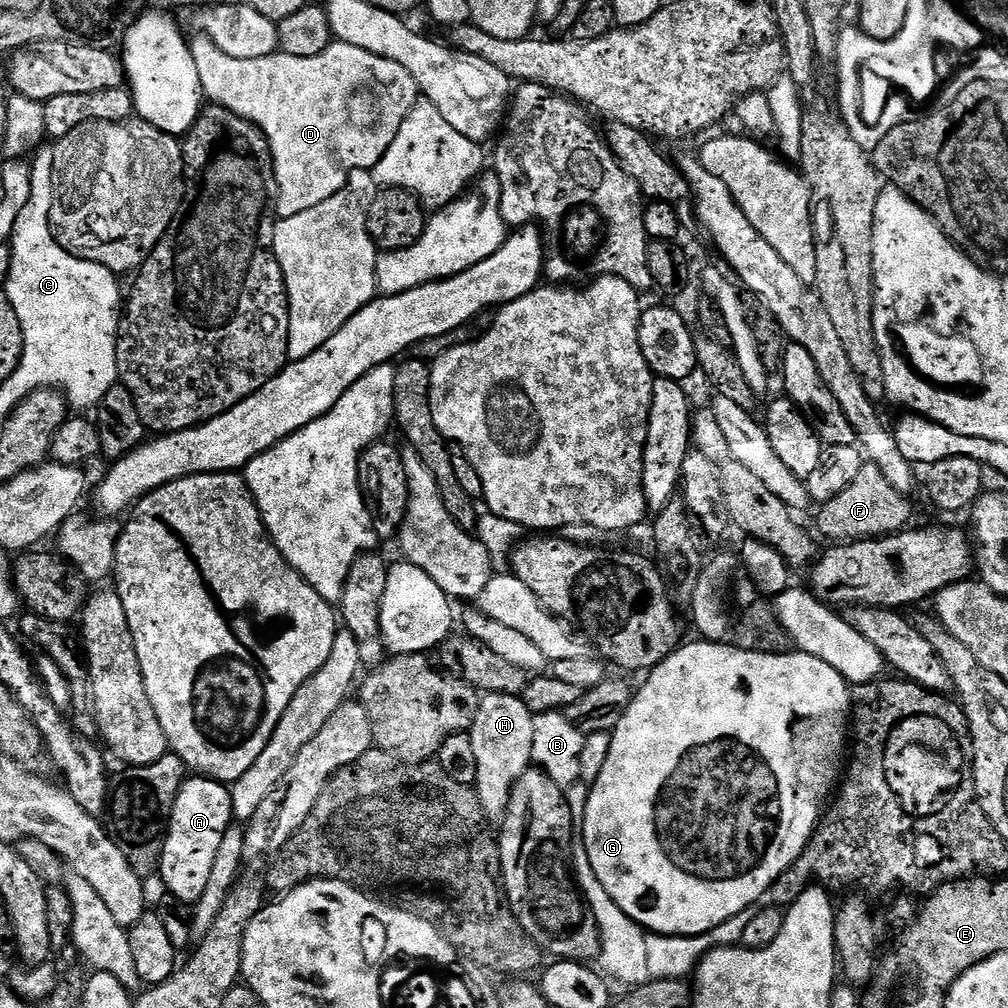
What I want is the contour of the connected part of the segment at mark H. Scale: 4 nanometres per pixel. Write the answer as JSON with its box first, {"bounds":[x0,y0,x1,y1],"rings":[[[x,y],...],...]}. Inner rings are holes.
{"bounds":[470,692,534,821],"rings":[[[490,692],[480,701],[480,709],[472,723],[470,735],[478,761],[474,787],[489,821],[503,821],[504,815],[508,813],[514,782],[533,763],[534,720],[534,713],[524,705],[520,696]]]}

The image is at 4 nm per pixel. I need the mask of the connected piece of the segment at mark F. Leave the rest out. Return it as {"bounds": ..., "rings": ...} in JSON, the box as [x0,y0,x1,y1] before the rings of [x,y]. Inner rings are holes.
{"bounds":[815,462,912,542],"rings":[[[866,462],[854,482],[850,482],[838,498],[830,498],[830,502],[819,505],[815,531],[829,536],[832,542],[867,540],[905,531],[910,524],[908,519],[912,516],[912,508],[904,500],[907,500],[905,493],[894,490],[890,482],[886,482],[882,470]]]}

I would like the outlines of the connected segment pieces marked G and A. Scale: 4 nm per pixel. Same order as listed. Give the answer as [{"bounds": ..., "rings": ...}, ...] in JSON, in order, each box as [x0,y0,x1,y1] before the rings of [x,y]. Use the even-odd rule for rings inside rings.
[{"bounds":[584,642,852,936],"rings":[[[731,642],[699,643],[700,644],[681,643],[680,647],[670,653],[659,666],[651,669],[651,671],[647,673],[648,681],[646,681],[640,689],[635,689],[628,709],[622,714],[622,718],[616,728],[613,728],[611,731],[612,741],[610,742],[610,755],[606,757],[606,766],[602,766],[602,774],[598,774],[596,781],[589,787],[588,801],[586,802],[584,826],[586,851],[599,882],[602,882],[606,888],[606,892],[610,894],[614,902],[621,907],[621,910],[624,911],[634,923],[640,925],[642,929],[647,930],[649,933],[659,934],[661,936],[701,936],[710,930],[714,930],[718,926],[722,926],[722,922],[734,918],[739,912],[745,912],[747,908],[753,907],[753,905],[757,903],[755,900],[763,901],[765,899],[768,887],[799,858],[802,854],[802,850],[808,845],[808,839],[812,837],[812,831],[816,829],[817,824],[820,822],[822,809],[825,807],[829,797],[833,795],[838,781],[841,779],[842,765],[846,760],[846,745],[850,740],[852,688],[844,676],[838,674],[838,670],[834,670],[834,666],[822,662],[822,658],[814,658],[810,654],[799,650],[781,652],[780,654],[766,654],[765,652],[742,650]]]},{"bounds":[158,774,233,906],"rings":[[[199,774],[185,779],[174,802],[158,873],[159,879],[164,879],[167,891],[177,900],[192,906],[202,898],[202,890],[206,890],[206,882],[210,882],[210,870],[214,866],[218,846],[222,846],[226,830],[233,827],[233,824],[229,785]]]}]

